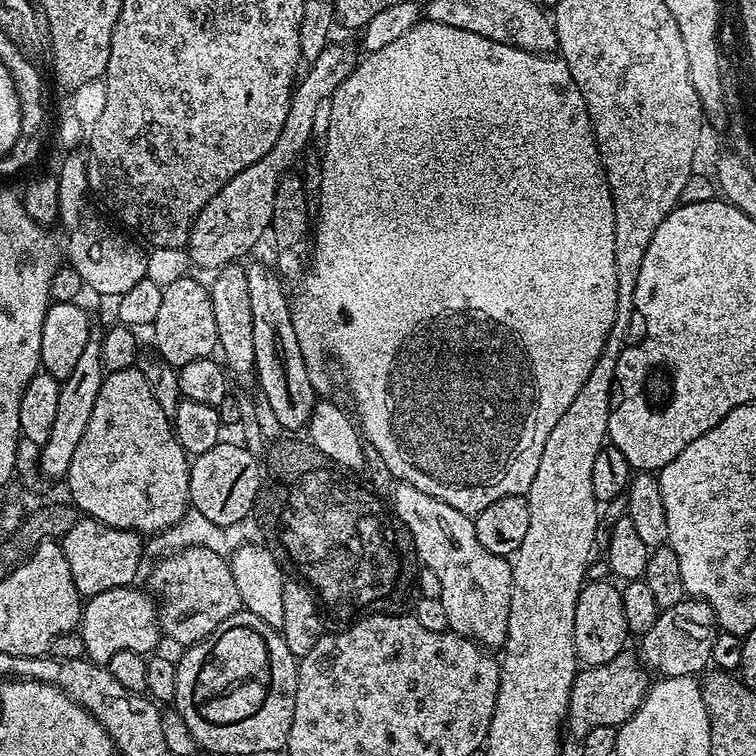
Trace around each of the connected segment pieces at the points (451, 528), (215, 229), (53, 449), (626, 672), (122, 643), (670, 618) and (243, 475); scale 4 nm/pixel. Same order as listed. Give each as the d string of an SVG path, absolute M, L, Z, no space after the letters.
M397 483L391 489L391 500L395 519L401 520L412 536L419 563L434 570L438 582L442 582L440 601L446 609L449 629L489 650L503 649L508 637L512 597L509 557L490 554L478 542L473 517L454 510L454 506L446 506L446 502L430 494L422 494L414 486Z
M330 42L326 49L318 54L317 61L307 67L301 80L293 87L291 104L287 110L286 121L274 146L251 166L246 166L234 176L202 208L192 224L188 236L187 249L191 263L210 271L219 270L227 264L239 261L262 238L271 227L274 210L274 193L281 177L289 173L294 162L309 147L309 140L316 124L318 110L333 96L338 88L350 76L358 63L358 55L348 44Z
M96 338L88 340L86 350L82 350L70 378L63 380L60 385L54 430L50 430L50 438L39 449L39 471L44 476L67 477L70 458L74 458L74 450L78 442L82 442L82 434L86 434L86 426L90 423L90 414L94 410L95 400L98 399L98 390L102 390L105 375L104 363L100 357L100 341Z
M625 650L619 652L614 659L605 664L593 664L584 666L577 671L576 681L572 684L570 690L570 698L568 699L568 715L566 717L567 731L572 731L576 738L585 736L594 726L610 726L616 728L624 724L638 710L638 706L644 701L648 695L650 687L650 672L647 667L635 655L630 654L631 651Z
M129 586L102 590L102 594L87 597L83 605L78 631L84 643L84 655L100 665L108 665L118 650L152 654L162 641L160 614L155 599L143 587Z
M695 598L682 599L676 606L661 611L654 626L650 626L650 630L646 630L639 637L639 659L653 673L660 672L656 674L661 677L699 677L712 664L712 647L716 641L717 631L716 615L706 601Z
M219 442L212 449L195 457L191 461L188 473L188 499L191 507L222 528L249 516L262 492L261 461L240 442Z

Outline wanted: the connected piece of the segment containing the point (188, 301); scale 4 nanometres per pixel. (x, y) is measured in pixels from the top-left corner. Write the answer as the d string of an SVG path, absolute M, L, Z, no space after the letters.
M187 274L163 287L162 307L158 309L158 318L150 325L152 340L160 351L157 352L159 359L177 370L186 366L186 362L212 356L218 348L218 326L214 326L214 306L210 306L208 288L191 278Z

